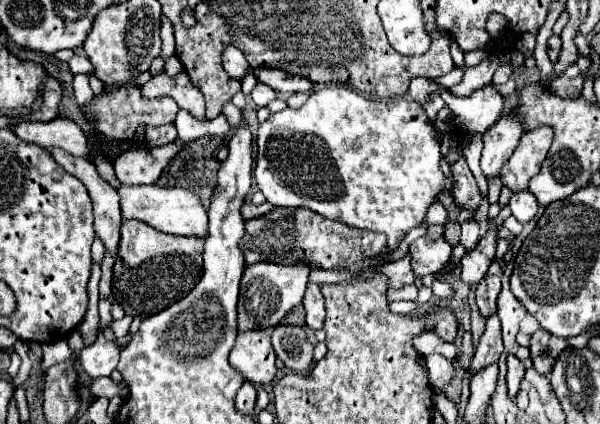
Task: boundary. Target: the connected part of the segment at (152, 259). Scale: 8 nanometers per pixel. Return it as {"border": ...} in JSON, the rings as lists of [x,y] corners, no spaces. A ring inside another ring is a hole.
{"border":[[[138,220],[122,222],[122,240],[114,264],[112,298],[130,316],[148,318],[182,300],[202,278],[204,238],[172,236],[154,230]]]}

